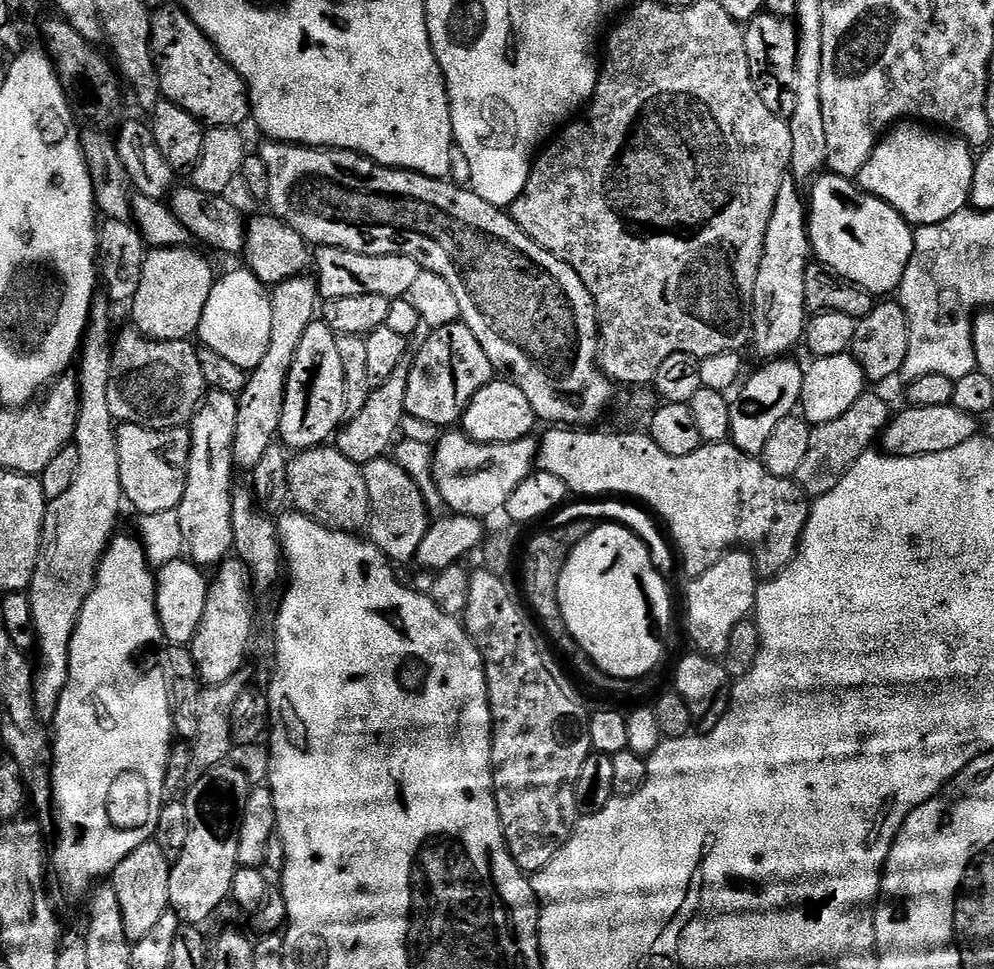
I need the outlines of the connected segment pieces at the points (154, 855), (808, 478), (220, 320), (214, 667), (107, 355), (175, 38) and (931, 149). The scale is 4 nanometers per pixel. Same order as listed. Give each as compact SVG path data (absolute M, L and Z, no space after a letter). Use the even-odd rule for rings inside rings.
M155 842L138 846L138 850L134 850L134 854L126 854L126 858L122 858L116 871L112 873L110 882L118 894L118 904L122 906L122 924L126 926L126 938L130 942L141 940L160 921L162 914L166 914L170 910L168 903L170 902L171 873L170 857L164 853L162 846L158 846Z
M865 390L858 402L854 402L850 410L846 410L846 414L841 414L830 422L812 425L806 458L802 461L802 466L798 466L798 474L794 478L805 496L815 498L830 494L830 490L834 490L834 486L838 486L841 478L848 473L850 466L854 466L854 462L858 462L858 458L862 458L862 454L869 452L879 441L884 427L894 415L894 408L872 391L876 390Z
M241 270L241 272L228 272L224 277L221 275L210 290L210 298L206 298L206 310L202 310L199 343L210 350L218 350L218 354L222 354L222 358L230 358L234 366L245 370L256 368L266 354L266 346L270 346L271 301L269 289L254 273Z
M228 558L215 569L215 572L216 577L213 575L208 582L206 610L202 612L202 622L190 645L194 666L198 666L200 683L204 686L221 684L229 678L234 678L234 674L241 672L245 667L244 659L248 656L248 647L252 644L252 596L254 597L254 589L248 567L241 560Z
M97 295L92 301L88 328L78 353L80 409L74 442L78 446L78 474L70 490L62 498L48 501L46 522L42 530L42 546L34 578L28 587L28 601L34 614L36 648L40 665L34 668L34 706L41 721L55 721L58 702L68 681L70 642L76 629L82 606L96 581L96 568L113 536L117 535L116 519L124 491L118 470L117 421L110 414L110 366L114 347L112 312L107 295Z
M170 2L166 6L155 9L152 12L152 56L156 59L156 69L160 75L160 95L163 99L174 102L174 106L182 106L182 110L186 110L186 114L194 114L194 118L198 118L201 124L214 128L235 128L243 125L244 119L250 116L250 101L248 98L248 85L244 83L244 79L238 74L238 70L231 62L225 58L222 53L213 44L211 38L200 29L194 22L194 18L190 18L190 14L185 8L181 8L179 3Z
M900 122L881 136L866 166L862 166L858 183L869 196L877 196L889 204L909 224L923 226L946 222L946 218L969 207L975 169L974 152L967 140L952 134L941 134L920 122Z

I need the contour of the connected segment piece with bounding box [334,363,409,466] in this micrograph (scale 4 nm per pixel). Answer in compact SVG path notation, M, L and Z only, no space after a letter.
M407 363L400 364L398 370L394 370L394 374L386 378L386 382L382 382L382 386L372 388L366 398L366 406L362 406L362 410L355 413L336 433L334 447L346 458L350 458L350 462L361 466L374 462L375 459L383 457L401 435L400 423L406 420L408 369Z

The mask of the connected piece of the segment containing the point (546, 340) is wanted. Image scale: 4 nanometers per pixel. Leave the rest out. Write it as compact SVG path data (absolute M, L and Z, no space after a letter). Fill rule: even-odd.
M264 142L258 148L258 155L262 162L266 162L266 171L270 174L270 194L266 204L270 206L271 215L277 216L282 222L286 222L302 238L308 241L309 245L322 248L341 248L350 250L354 254L374 254L375 256L412 256L418 262L418 266L425 272L438 274L438 278L446 278L450 290L454 290L454 298L458 298L458 310L460 320L482 342L482 350L486 350L486 358L490 358L493 369L501 377L507 378L511 384L518 386L522 394L526 394L526 399L530 406L534 406L534 414L537 421L547 423L552 426L592 426L596 419L608 408L608 403L612 400L613 381L609 380L598 367L598 357L600 355L600 323L596 320L596 307L592 301L590 290L578 278L578 274L566 262L554 258L538 242L534 242L524 233L512 219L511 215L503 208L495 208L486 198L478 198L478 194L473 192L471 187L461 186L449 182L444 178L434 176L421 176L418 172L410 172L399 168L385 168L382 164L377 164L375 160L370 160L366 156L361 156L358 152L345 152L334 148L313 148L302 144L286 144L283 142Z

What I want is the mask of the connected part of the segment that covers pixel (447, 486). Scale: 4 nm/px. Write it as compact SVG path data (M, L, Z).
M448 430L434 444L432 453L433 480L444 499L445 509L458 516L489 518L496 511L507 509L510 494L538 464L538 444L529 438L505 444L474 442L462 430Z

